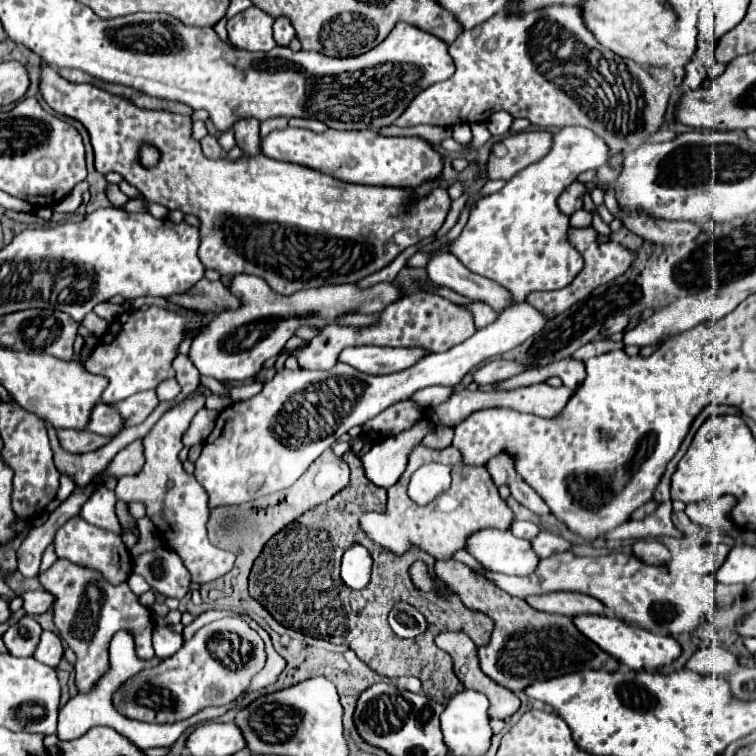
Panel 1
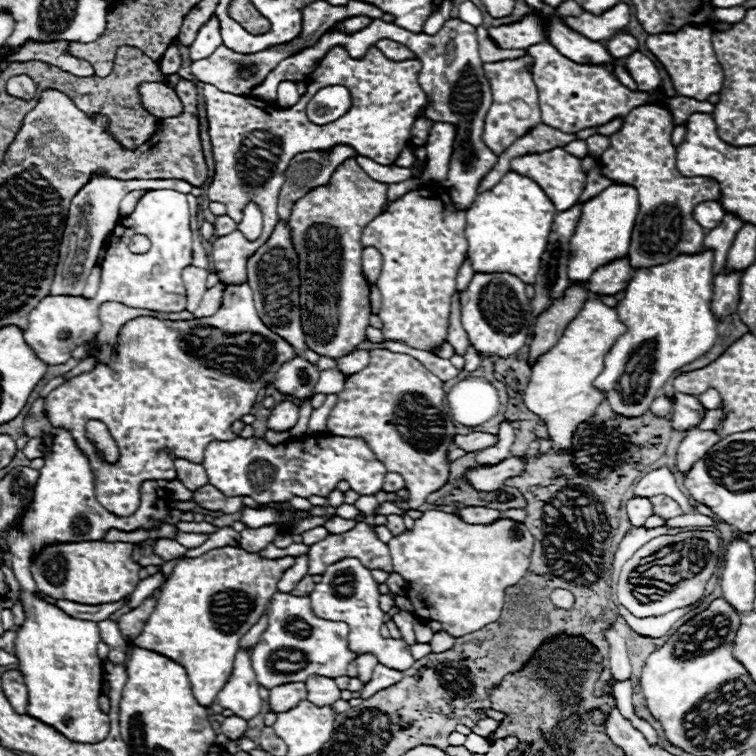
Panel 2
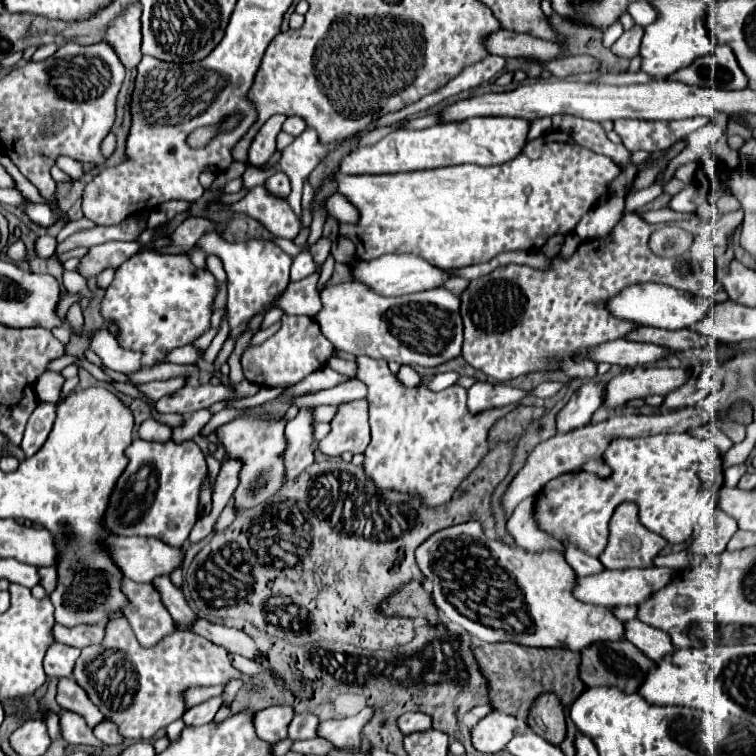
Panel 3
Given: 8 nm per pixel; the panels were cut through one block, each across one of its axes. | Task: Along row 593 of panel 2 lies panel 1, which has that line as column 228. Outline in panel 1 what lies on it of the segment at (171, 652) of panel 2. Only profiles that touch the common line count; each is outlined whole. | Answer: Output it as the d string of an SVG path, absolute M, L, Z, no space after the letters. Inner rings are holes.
M48 64L40 68L40 94L52 110L76 118L88 128L98 172L118 172L126 182L136 186L146 200L162 204L170 210L194 214L202 220L198 256L206 268L220 274L260 276L270 284L272 290L284 296L328 284L354 284L382 270L408 246L420 242L422 238L434 236L450 210L452 200L446 186L434 188L428 196L414 198L410 188L348 184L320 174L318 170L270 160L262 154L252 158L242 156L236 162L226 158L210 160L202 154L200 144L190 136L192 120L188 116L136 108L128 100L112 96L92 84L72 84L60 78L60 74ZM142 146L154 146L160 152L160 160L154 168L144 168L140 164Z

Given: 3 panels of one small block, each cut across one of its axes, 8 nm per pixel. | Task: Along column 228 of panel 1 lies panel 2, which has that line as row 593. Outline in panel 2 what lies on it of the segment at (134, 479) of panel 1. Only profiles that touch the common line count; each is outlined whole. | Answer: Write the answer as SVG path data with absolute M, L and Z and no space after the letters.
M554 590L552 592L552 604L558 604L558 608L572 608L572 604L574 604L574 598L572 598L572 594L570 592L566 592L566 590Z

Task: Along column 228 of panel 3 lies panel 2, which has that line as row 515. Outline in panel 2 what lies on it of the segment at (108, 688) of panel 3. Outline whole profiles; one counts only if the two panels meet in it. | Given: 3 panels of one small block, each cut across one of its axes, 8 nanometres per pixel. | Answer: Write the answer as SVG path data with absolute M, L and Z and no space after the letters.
M660 494L660 496L652 496L650 500L654 500L654 514L658 514L662 518L676 518L682 514L680 504L670 496Z

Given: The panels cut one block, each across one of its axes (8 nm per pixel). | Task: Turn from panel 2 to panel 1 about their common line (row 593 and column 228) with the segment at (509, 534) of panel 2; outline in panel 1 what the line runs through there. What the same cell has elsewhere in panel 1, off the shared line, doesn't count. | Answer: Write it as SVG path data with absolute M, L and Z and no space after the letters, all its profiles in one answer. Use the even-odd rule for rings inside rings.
M524 302L500 312L496 322L476 330L468 342L462 342L448 352L430 354L412 368L396 374L370 376L344 362L338 362L330 370L278 370L276 376L264 384L258 396L244 402L234 402L222 410L216 420L216 428L206 438L202 454L196 460L194 476L208 492L208 508L212 510L226 504L244 504L292 486L292 482L296 482L296 478L300 478L308 466L352 426L372 420L376 414L400 400L408 400L420 388L432 384L458 384L480 362L512 350L542 330L544 324L546 318L534 306ZM330 378L338 380L340 384L338 406L330 396L332 392L320 392L320 398L312 398L318 392L318 384L324 386L324 382ZM334 410L340 412L334 414Z

